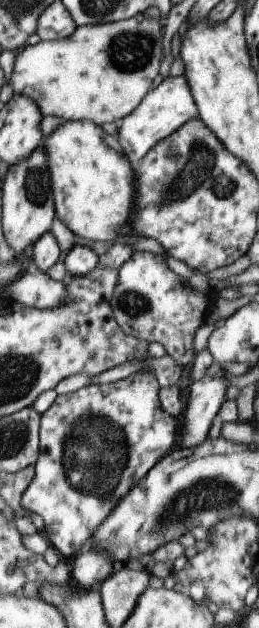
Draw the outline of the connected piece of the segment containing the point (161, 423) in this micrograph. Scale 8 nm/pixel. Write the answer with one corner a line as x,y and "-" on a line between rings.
140,372
132,373
127,378
119,380
110,384
92,384
81,389
78,389
74,394
57,395
54,404
41,414
41,423
39,426
39,446
40,452
38,453
38,460
35,462
35,475
28,488
21,496
21,505
24,508
38,514
44,520
46,526
45,535
48,541
54,545
61,558
70,560
76,558
82,553
82,546
88,542
88,539
93,535
93,532
102,524
103,520
106,520
107,516
114,510
114,507
134,488
135,484
138,484
150,469
162,458
170,453
174,444
176,444
176,438
178,435
178,422
176,422
175,416
170,416
169,412
164,412
162,406
160,406
160,400
158,400
158,392
160,385
156,380
153,372

